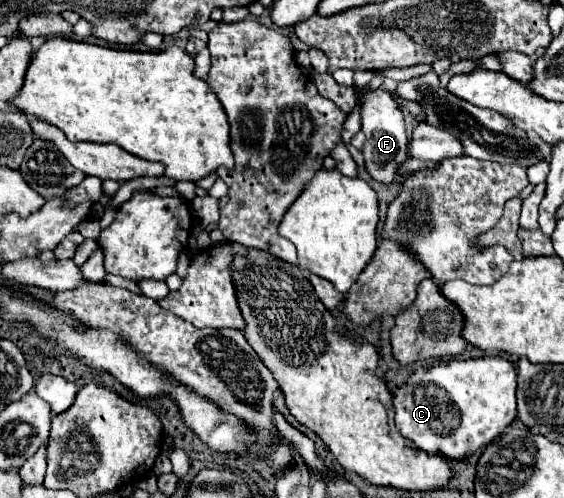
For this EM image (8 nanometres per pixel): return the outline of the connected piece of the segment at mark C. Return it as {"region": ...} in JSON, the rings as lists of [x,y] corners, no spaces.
{"region":[[[500,356],[450,360],[424,366],[414,370],[408,380],[394,392],[392,404],[398,432],[412,440],[420,450],[446,456],[446,460],[464,460],[490,444],[516,418],[516,368],[510,360]]]}

